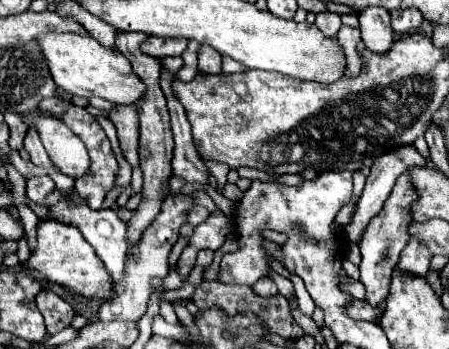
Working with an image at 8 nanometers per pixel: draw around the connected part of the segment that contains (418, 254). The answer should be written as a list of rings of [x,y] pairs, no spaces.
[[[411,237],[409,243],[405,245],[405,249],[401,251],[401,259],[399,259],[399,267],[405,273],[413,273],[413,275],[427,275],[429,271],[429,263],[431,263],[433,255],[429,253],[427,245],[421,243],[419,239]]]

